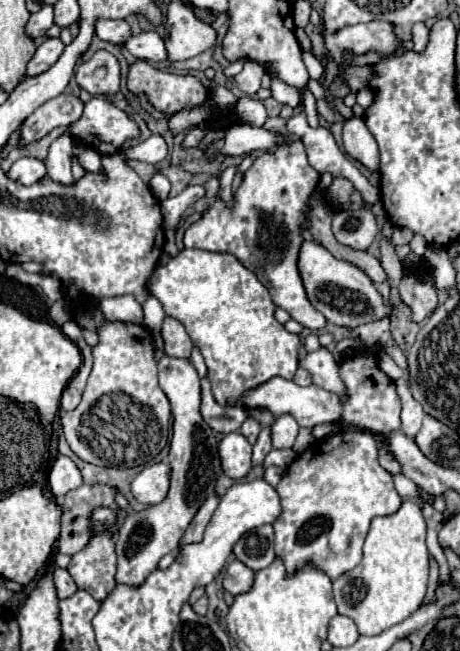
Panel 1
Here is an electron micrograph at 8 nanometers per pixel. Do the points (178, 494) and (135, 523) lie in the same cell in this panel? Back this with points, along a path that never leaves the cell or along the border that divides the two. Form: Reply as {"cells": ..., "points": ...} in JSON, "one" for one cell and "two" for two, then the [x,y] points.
{"cells":"one","points":[[150,513]]}

